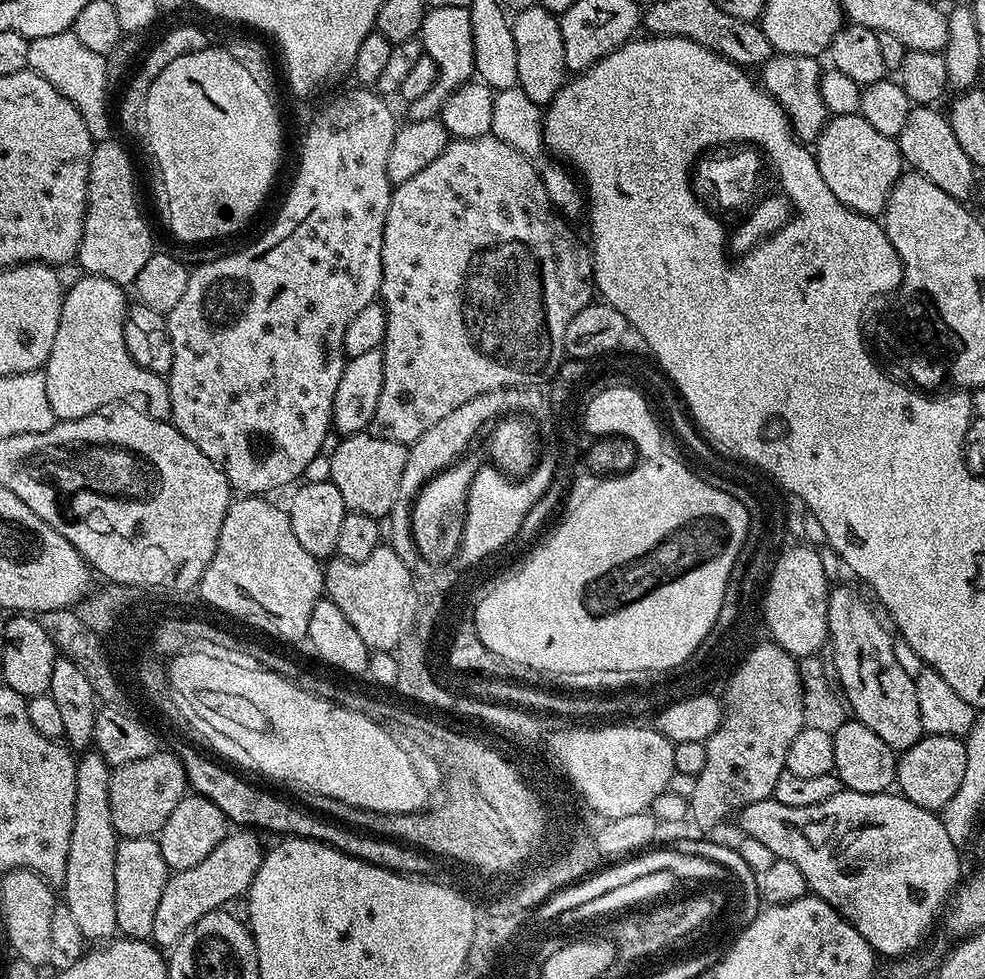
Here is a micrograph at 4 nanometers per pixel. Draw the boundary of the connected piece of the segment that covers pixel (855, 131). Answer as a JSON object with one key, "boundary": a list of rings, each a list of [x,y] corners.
{"boundary":[[[858,114],[832,116],[814,141],[814,155],[818,162],[818,171],[822,173],[826,186],[830,186],[830,194],[834,194],[834,198],[838,198],[838,202],[845,204],[850,210],[873,218],[879,217],[883,213],[889,190],[905,167],[905,162],[900,156],[899,143],[886,134],[878,134],[878,130],[874,130],[874,126],[870,126],[870,122],[866,122],[866,118],[862,118]]]}

